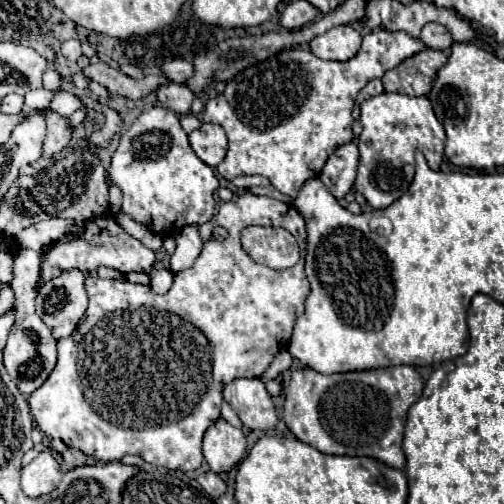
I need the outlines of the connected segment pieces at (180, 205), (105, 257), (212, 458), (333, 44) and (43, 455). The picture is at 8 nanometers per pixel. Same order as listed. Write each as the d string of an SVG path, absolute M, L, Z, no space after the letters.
M165 107L143 111L137 121L123 133L109 167L109 181L123 191L123 211L135 221L145 223L159 235L175 235L185 225L207 223L215 213L213 193L219 189L219 179L213 167L203 163L189 145L189 137L179 123L179 115Z
M107 207L99 217L95 217L95 221L85 221L81 233L75 233L75 235L65 233L65 235L61 235L59 239L55 239L55 241L49 245L49 249L45 249L45 251L41 253L41 281L39 281L39 285L41 285L43 281L49 281L51 277L57 277L57 275L63 273L63 271L69 271L69 269L79 269L81 273L95 273L95 269L103 265L103 267L117 269L117 271L121 271L121 273L131 273L131 271L145 271L145 273L149 273L151 267L153 267L153 263L155 263L155 253L153 253L151 249L147 249L139 239L131 237L131 235L119 225L117 215L111 211L111 207Z
M217 419L203 437L203 455L211 471L225 473L245 455L245 435L225 419Z
M337 25L325 31L323 35L315 37L309 43L309 49L319 59L331 61L347 61L357 55L361 45L361 35L351 25Z
M41 451L21 473L21 489L27 497L43 497L61 481L61 467L49 451Z

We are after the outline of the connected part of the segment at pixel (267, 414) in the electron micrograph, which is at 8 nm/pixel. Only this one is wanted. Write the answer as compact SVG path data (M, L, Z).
M235 379L225 385L223 397L249 429L273 429L279 421L273 399L261 379Z

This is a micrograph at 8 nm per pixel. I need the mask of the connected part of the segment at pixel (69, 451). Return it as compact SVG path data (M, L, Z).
M67 447L62 453L62 460L62 469L65 472L76 467L95 465L97 463L93 457L87 456L83 452L71 447Z

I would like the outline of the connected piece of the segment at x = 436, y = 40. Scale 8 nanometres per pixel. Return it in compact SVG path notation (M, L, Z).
M427 23L421 31L421 37L419 37L427 47L431 49L439 49L439 51L447 51L451 45L453 45L453 37L451 33L439 25L439 23Z

